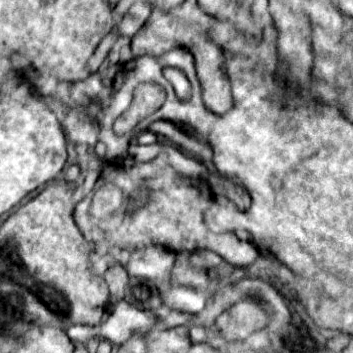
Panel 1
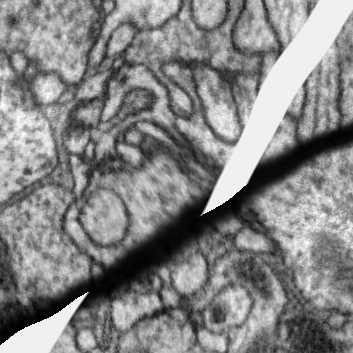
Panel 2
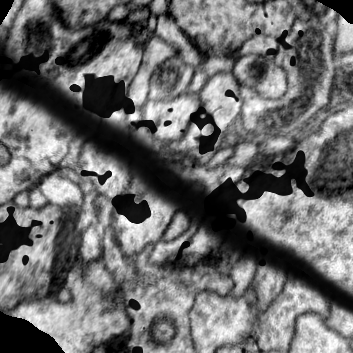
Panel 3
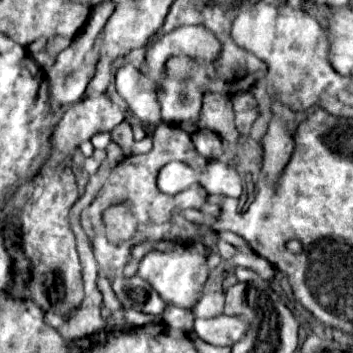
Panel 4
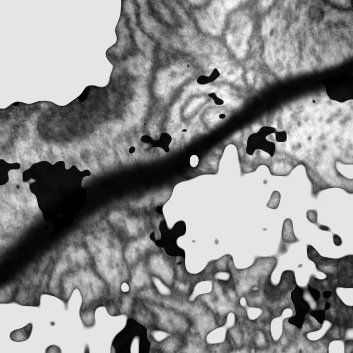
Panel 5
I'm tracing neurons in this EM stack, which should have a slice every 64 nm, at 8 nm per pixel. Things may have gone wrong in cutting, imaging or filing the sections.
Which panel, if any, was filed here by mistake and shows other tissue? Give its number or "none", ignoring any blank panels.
none

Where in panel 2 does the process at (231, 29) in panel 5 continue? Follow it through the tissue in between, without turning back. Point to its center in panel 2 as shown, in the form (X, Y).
(123, 37)

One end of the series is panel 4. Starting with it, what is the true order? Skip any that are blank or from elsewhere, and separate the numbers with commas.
4, 3, 2, 1, 5

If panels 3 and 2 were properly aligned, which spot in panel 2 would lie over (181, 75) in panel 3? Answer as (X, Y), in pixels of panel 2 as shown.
(152, 282)

